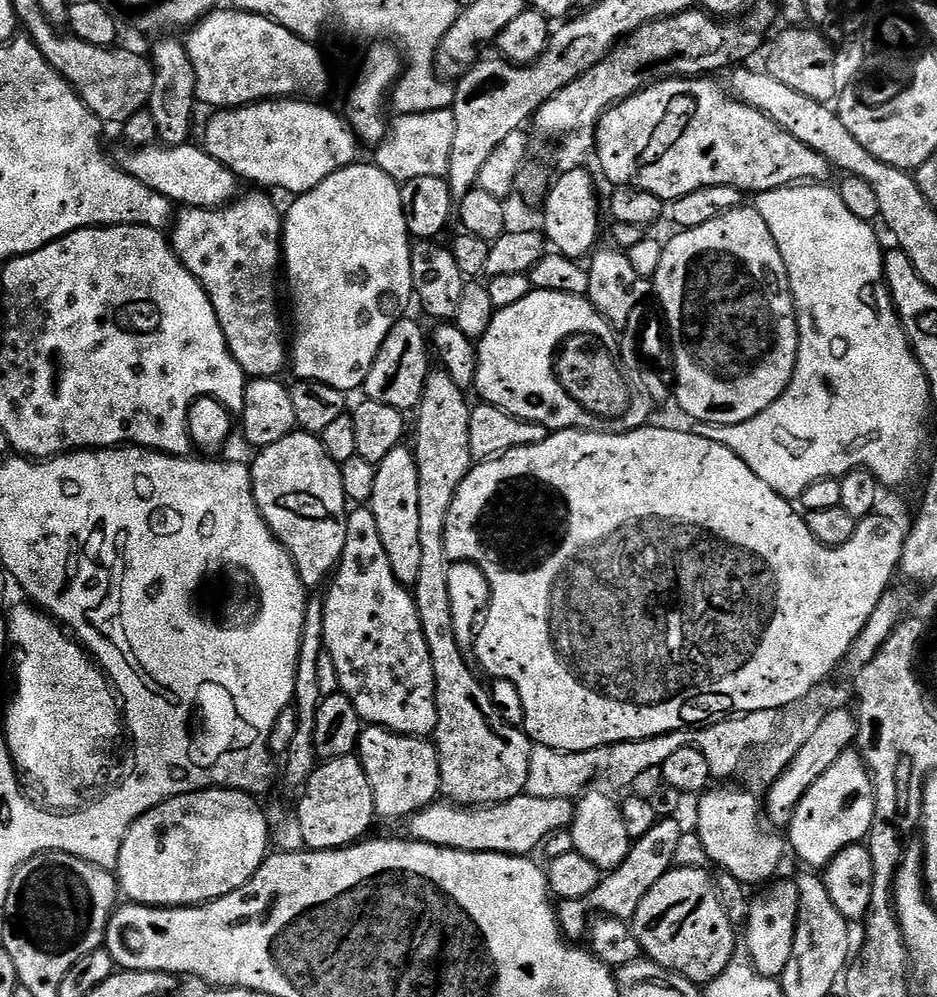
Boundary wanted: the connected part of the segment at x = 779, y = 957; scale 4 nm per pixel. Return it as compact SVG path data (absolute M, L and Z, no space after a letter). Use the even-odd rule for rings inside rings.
M777 879L769 883L748 905L748 923L746 943L748 956L756 975L771 980L779 978L786 970L786 962L790 962L794 950L794 930L798 918L798 886L795 879ZM765 891L765 892L764 892Z

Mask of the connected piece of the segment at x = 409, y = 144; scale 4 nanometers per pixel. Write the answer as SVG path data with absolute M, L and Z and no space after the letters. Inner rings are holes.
M451 108L424 114L397 115L388 125L383 140L375 145L374 163L390 178L403 182L410 178L447 177L450 150L454 146L454 114Z

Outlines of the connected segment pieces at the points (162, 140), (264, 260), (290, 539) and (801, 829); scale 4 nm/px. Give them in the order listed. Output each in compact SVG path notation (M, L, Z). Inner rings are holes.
M168 34L153 46L150 63L154 74L154 90L148 99L147 111L152 113L156 127L156 139L161 145L173 148L189 143L192 137L192 119L196 116L196 75L188 57L188 49L183 39L175 40Z
M248 190L252 192L248 192L243 195L241 195L239 198L232 201L230 204L224 205L222 208L184 208L183 211L175 217L174 223L171 225L170 228L170 243L172 246L172 249L176 251L176 256L180 261L182 262L182 266L186 266L186 270L190 270L190 274L194 274L194 278L203 286L205 294L210 298L210 302L214 306L214 314L218 314L218 322L222 326L222 334L226 338L226 346L230 350L230 354L233 358L238 362L238 366L242 366L242 370L244 371L245 377L248 378L276 378L281 375L280 371L285 371L286 365L289 363L290 360L290 348L289 345L286 343L286 336L284 340L284 324L282 321L280 321L280 304L278 301L276 301L276 279L281 279L282 276L282 237L284 235L284 221L282 219L282 212L280 209L280 212L278 209L276 209L276 204L274 201L271 200L269 193L264 190Z
M303 430L290 433L286 438L282 438L282 442L274 442L274 446L259 449L255 456L256 461L251 461L250 464L254 502L268 524L268 529L290 554L305 589L319 589L316 587L320 583L323 585L335 573L336 565L342 558L342 550L346 546L349 509L346 507L342 490L340 465L334 462L334 458L330 458L330 454L326 454L319 435Z
M846 751L798 802L794 818L786 829L787 847L796 851L805 869L823 870L842 849L861 843L867 837L874 822L875 809L876 800L868 767L864 765L859 751Z

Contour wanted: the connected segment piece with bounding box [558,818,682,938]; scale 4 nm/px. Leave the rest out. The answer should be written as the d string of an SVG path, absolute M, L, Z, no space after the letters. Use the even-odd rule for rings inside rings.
M676 818L657 819L654 830L643 836L641 840L635 841L628 849L626 862L618 866L616 871L607 873L601 879L598 887L589 894L586 899L566 900L559 905L558 919L560 930L565 937L583 937L590 927L590 915L588 916L588 904L596 911L596 914L613 916L619 920L631 921L632 915L638 910L642 898L654 885L664 877L667 872L672 871L675 865L675 854L678 840L682 833L682 826Z

